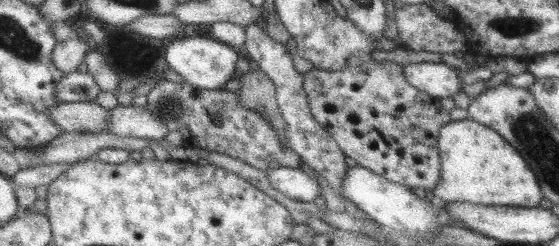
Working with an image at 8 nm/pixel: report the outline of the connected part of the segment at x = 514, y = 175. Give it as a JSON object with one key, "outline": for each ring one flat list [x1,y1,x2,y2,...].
{"outline":[[469,118,442,124,438,132,440,179,431,194,445,203,535,208,543,198,523,157,494,130]]}

